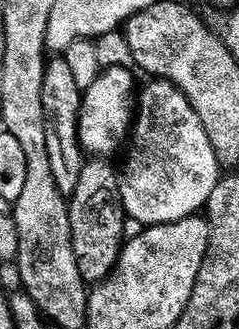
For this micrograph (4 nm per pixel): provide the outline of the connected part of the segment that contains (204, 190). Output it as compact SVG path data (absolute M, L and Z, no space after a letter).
M153 79L142 93L140 90L132 137L133 146L121 181L121 198L126 214L132 220L134 217L138 226L175 223L208 206L209 196L223 176L222 162L189 94L168 79Z

